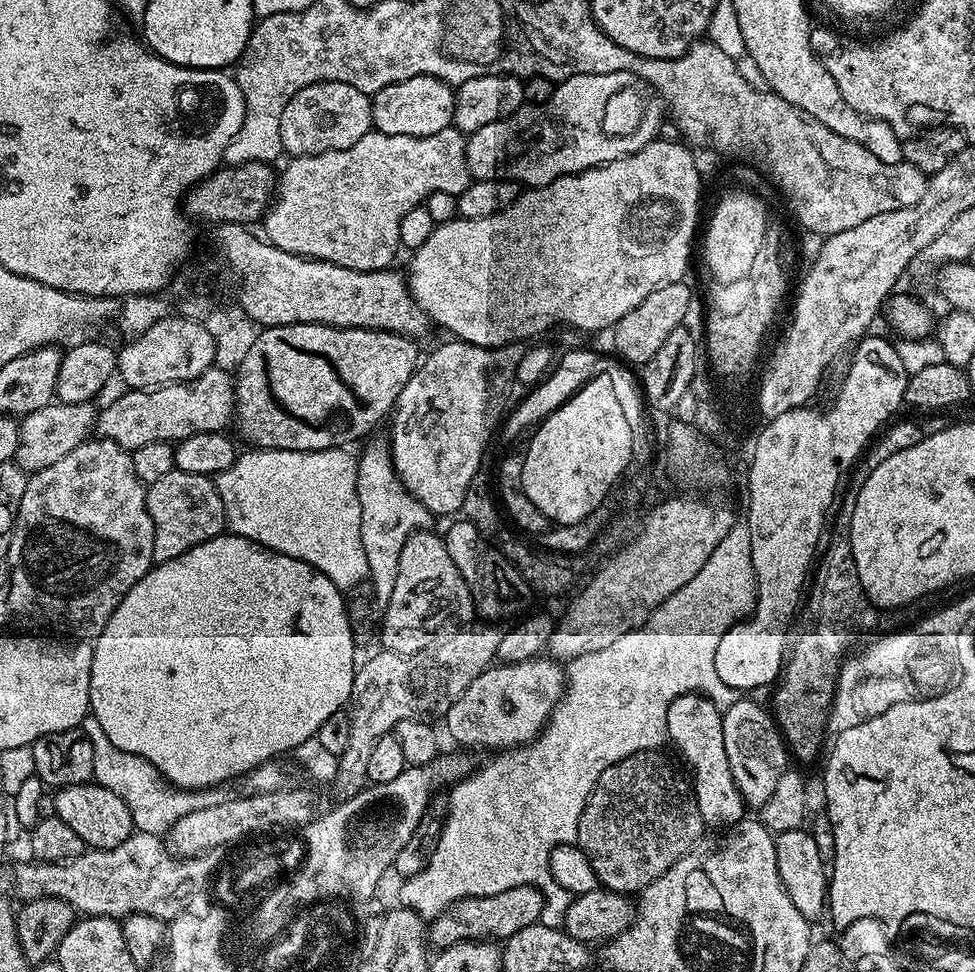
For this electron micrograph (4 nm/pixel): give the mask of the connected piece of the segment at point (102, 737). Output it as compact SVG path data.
M90 714L84 717L82 727L86 738L90 738L90 746L94 746L92 780L106 790L114 790L114 794L118 794L118 798L126 802L136 832L163 837L173 822L179 822L195 811L218 806L222 801L221 794L216 790L181 790L168 785L160 771L146 762L146 758L130 754L130 750L118 750L118 746L114 746L114 742L106 738L106 730L102 730L102 726L98 726L98 722Z

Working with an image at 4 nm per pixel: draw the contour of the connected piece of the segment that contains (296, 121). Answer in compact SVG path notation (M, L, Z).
M317 80L298 90L282 110L282 146L289 157L313 156L330 150L346 150L373 131L369 93L354 90L346 82Z

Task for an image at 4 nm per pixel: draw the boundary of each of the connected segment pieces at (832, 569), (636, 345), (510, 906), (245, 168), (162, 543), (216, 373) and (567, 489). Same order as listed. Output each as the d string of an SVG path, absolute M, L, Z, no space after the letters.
M849 490L844 496L844 501L842 500L843 496L839 501L839 504L841 503L840 509L838 509L838 504L834 512L836 525L834 525L833 528L831 525L830 528L830 532L833 532L836 536L840 536L840 540L834 541L828 549L826 549L827 547L823 549L822 555L815 565L814 575L810 580L810 591L807 593L806 603L816 611L816 616L826 618L826 622L841 626L846 624L858 624L861 629L868 630L868 628L876 628L879 626L881 613L873 607L869 601L868 595L864 593L864 587L858 578L858 570L854 566L852 544L847 539L847 536L850 534L850 518L854 518L855 491Z
M684 280L674 282L670 286L662 286L662 290L654 290L654 294L646 294L634 310L622 314L618 322L612 325L610 335L612 335L611 351L615 353L621 361L632 366L639 366L650 362L654 354L658 354L658 349L662 347L662 342L674 334L674 330L685 323L688 316L688 307L692 304L692 292L687 288Z
M511 887L500 894L462 899L429 923L429 943L443 950L463 940L505 940L518 930L537 923L543 909L544 896L534 887Z
M259 160L246 162L236 167L224 166L212 173L205 180L189 188L182 208L193 221L213 220L213 225L242 224L252 226L252 223L263 221L264 213L269 204L273 203L278 183L278 172L271 163Z
M175 467L170 474L158 478L158 482L147 485L146 506L150 522L154 522L152 558L156 564L186 554L186 550L221 535L226 528L222 498L211 476L186 474L186 470Z
M220 366L206 369L197 380L186 384L167 384L161 388L151 390L124 390L117 400L109 402L105 408L101 407L96 413L97 437L118 442L118 446L134 449L146 446L146 442L179 442L190 438L193 434L203 432L224 432L233 423L236 407L236 389L234 376L231 371L223 372Z
M606 375L594 377L591 382L581 386L563 405L553 410L539 422L531 433L528 453L523 453L520 487L524 496L534 502L534 506L549 521L557 525L573 524L585 520L590 513L605 503L608 491L621 483L627 464L631 460L631 436L629 423L622 414L621 404L613 393Z

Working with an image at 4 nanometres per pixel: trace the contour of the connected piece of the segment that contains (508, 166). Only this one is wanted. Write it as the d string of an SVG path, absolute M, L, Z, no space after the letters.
M615 72L614 74L578 74L577 76L567 76L566 79L559 81L553 87L552 96L544 103L537 103L531 106L521 106L517 112L510 114L506 118L502 118L498 122L490 122L486 126L482 126L482 130L471 133L467 137L464 154L468 163L469 173L478 180L514 180L521 186L528 188L543 188L545 184L554 182L563 176L577 176L579 172L585 172L588 168L597 168L603 164L614 162L618 158L626 158L630 154L634 154L638 150L642 150L642 146L646 146L652 140L657 139L660 128L660 112L662 116L662 104L655 95L646 93L646 85L639 76L633 72Z

